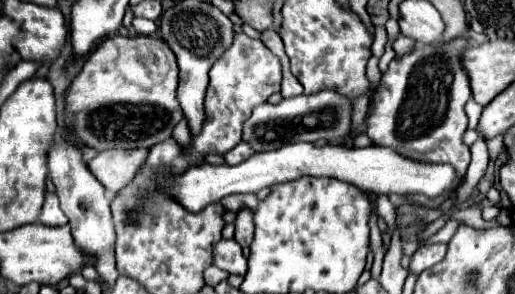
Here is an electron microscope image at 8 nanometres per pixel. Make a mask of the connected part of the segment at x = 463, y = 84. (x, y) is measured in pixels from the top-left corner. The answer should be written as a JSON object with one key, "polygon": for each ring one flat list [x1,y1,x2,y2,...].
{"polygon":[[458,36,450,42,432,42,426,46,416,46,410,54,394,58,388,66,388,72,382,76,382,86,374,98,374,110,368,118,366,134,376,146,388,146,396,152,434,164,452,164,462,176,470,164,470,148,462,142,462,134,468,128,468,116,464,112,466,102,472,96,468,74,460,64,460,52,470,46,468,36]]}

